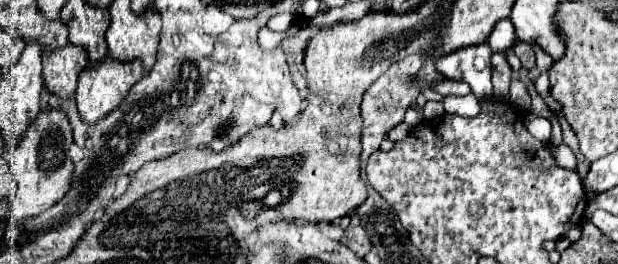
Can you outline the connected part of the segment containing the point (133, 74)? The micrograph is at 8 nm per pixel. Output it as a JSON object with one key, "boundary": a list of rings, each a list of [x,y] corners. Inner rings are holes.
{"boundary":[[[106,55],[100,63],[96,65],[88,65],[80,77],[78,77],[78,89],[74,93],[80,117],[86,123],[94,123],[100,117],[108,115],[112,109],[118,107],[118,103],[128,95],[128,89],[144,75],[144,67],[138,59],[134,59],[132,63],[120,63],[116,59],[112,59],[110,55]]]}

